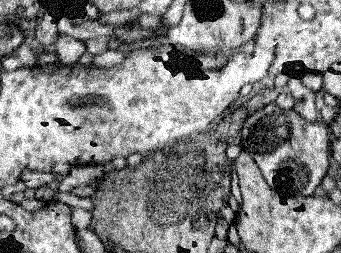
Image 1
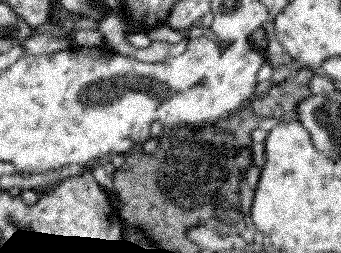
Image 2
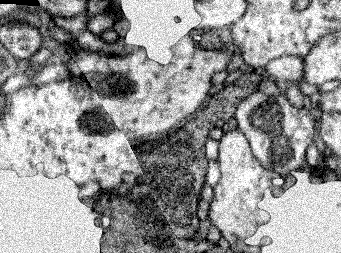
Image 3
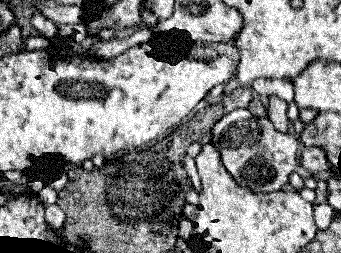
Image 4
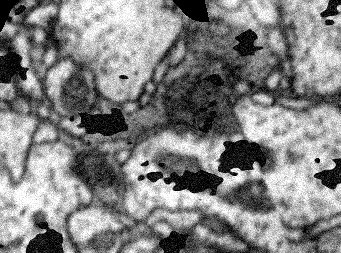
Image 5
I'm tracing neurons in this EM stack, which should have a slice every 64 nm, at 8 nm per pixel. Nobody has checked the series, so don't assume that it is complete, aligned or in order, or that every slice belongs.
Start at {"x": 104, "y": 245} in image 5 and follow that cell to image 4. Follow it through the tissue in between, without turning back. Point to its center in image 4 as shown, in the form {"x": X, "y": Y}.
{"x": 201, "y": 19}

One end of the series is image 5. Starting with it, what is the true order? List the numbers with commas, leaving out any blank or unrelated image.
5, 2, 3, 4, 1

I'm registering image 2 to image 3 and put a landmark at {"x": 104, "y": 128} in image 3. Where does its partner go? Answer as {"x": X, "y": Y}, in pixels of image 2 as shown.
{"x": 116, "y": 95}

